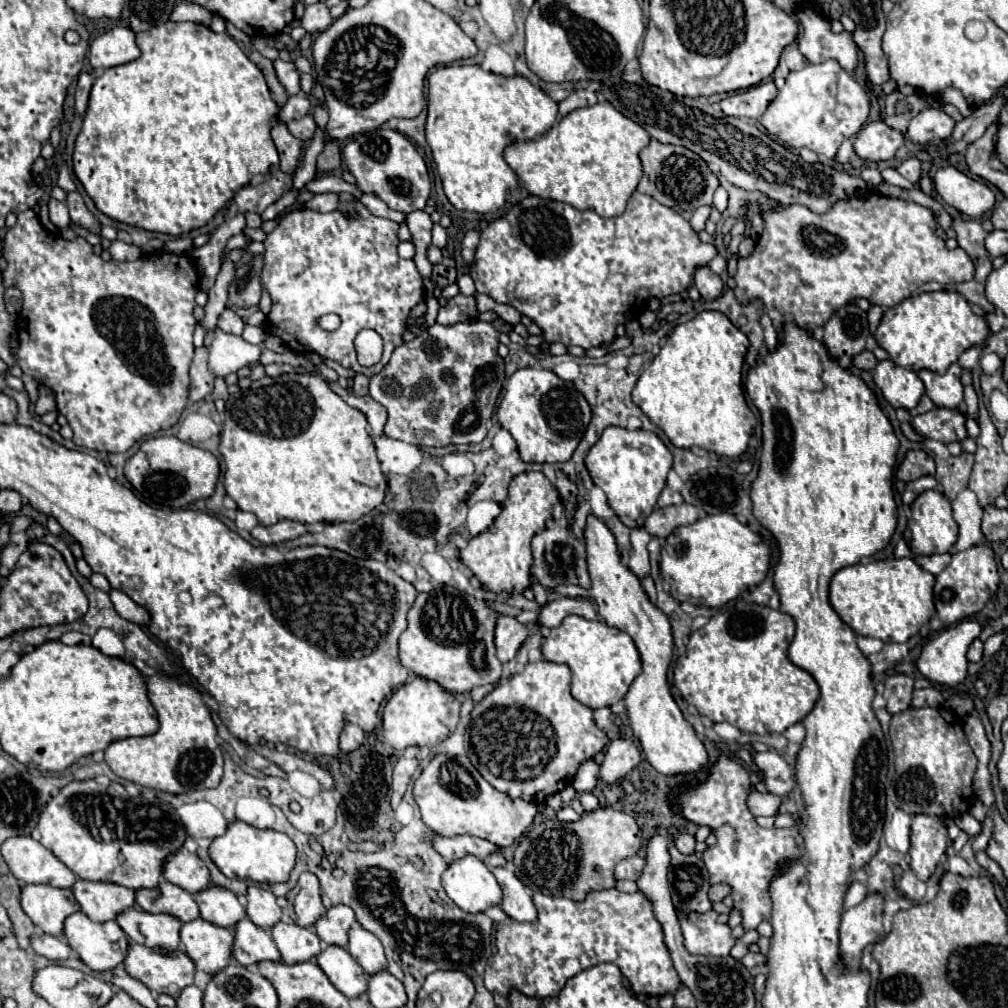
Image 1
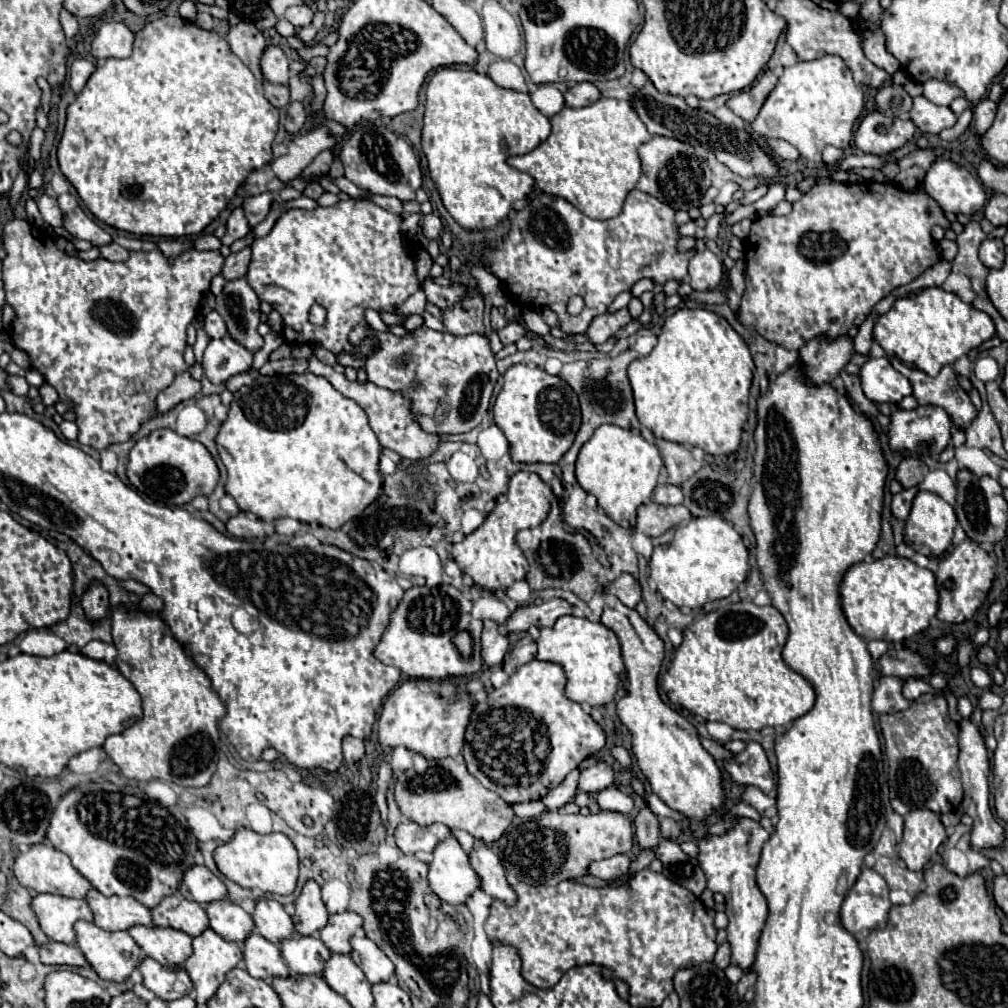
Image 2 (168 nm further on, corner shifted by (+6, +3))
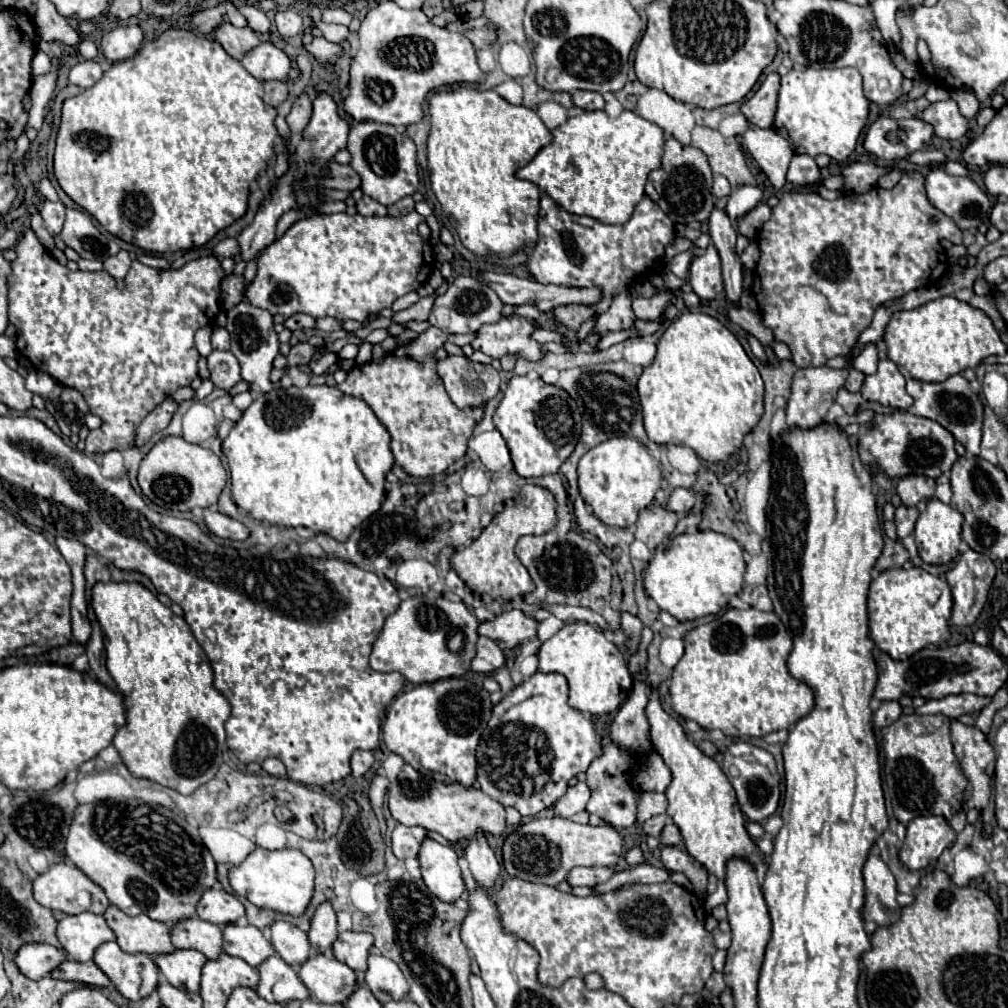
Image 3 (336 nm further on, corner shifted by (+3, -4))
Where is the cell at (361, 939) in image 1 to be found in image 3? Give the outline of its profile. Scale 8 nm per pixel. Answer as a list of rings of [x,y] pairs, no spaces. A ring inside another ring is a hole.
[[[379,953],[369,955],[369,969],[363,979],[379,1003],[401,1001],[409,993],[409,983],[397,963]]]

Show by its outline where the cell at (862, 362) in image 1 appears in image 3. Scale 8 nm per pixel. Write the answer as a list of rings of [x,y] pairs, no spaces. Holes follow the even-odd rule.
[[[849,369],[849,377],[847,377],[847,381],[845,381],[845,389],[847,391],[851,391],[851,393],[857,393],[859,389],[861,389],[861,385],[863,385],[863,379],[865,379],[865,375],[861,373],[861,371],[857,371],[857,369]]]

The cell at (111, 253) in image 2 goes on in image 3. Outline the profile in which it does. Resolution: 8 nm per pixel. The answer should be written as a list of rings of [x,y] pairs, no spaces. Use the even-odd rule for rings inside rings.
[[[119,251],[117,255],[109,257],[109,259],[103,263],[105,271],[107,271],[109,275],[113,275],[115,279],[123,279],[123,277],[127,275],[127,271],[129,271],[129,265],[131,265],[131,259],[129,259],[129,253],[127,253],[127,251]]]

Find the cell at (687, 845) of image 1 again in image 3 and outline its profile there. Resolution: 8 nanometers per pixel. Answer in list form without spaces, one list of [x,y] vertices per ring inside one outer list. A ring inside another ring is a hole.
[[[669,823],[663,831],[661,831],[661,843],[663,845],[679,845],[681,843],[681,833],[679,833],[679,829],[677,829],[677,825],[673,825],[673,823]]]

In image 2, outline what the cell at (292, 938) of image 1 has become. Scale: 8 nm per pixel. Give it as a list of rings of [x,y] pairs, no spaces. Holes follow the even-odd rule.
[[[290,936],[280,942],[280,952],[292,974],[318,974],[330,958],[330,950],[318,936]]]

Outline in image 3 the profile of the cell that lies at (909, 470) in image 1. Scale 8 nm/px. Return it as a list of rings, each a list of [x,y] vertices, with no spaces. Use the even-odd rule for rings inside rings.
[[[909,475],[897,481],[897,495],[905,507],[917,507],[917,503],[935,495],[935,481],[923,475]]]

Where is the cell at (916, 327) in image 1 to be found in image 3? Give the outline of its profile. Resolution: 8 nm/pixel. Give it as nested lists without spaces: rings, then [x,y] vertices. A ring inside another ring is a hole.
[[[939,297],[917,309],[893,313],[885,335],[889,359],[899,367],[905,379],[939,383],[969,367],[977,367],[989,355],[1005,355],[1007,345],[1001,341],[991,319],[981,311],[955,297]]]

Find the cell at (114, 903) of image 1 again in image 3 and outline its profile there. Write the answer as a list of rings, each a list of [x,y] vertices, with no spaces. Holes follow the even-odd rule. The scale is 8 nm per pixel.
[[[109,907],[105,911],[107,925],[117,935],[117,945],[125,953],[147,953],[147,955],[163,955],[175,951],[169,931],[171,927],[161,921],[153,921],[147,915],[129,917],[117,907]]]

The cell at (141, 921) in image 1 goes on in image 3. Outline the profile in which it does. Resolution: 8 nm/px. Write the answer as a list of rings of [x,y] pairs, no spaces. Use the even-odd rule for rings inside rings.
[[[177,949],[169,955],[157,955],[155,963],[173,987],[197,993],[201,985],[201,967],[207,963],[207,957],[193,949]]]

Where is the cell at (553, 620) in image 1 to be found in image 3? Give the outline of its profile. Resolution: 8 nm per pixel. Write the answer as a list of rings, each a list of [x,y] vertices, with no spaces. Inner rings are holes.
[[[513,609],[495,615],[495,619],[491,621],[483,621],[477,633],[493,639],[501,649],[515,649],[525,639],[535,637],[537,621]]]

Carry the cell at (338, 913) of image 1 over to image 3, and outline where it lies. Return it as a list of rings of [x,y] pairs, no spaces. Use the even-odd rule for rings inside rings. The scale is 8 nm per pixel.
[[[347,931],[347,933],[339,933],[333,945],[333,955],[337,961],[349,965],[353,971],[365,971],[371,947],[373,947],[371,933]]]

